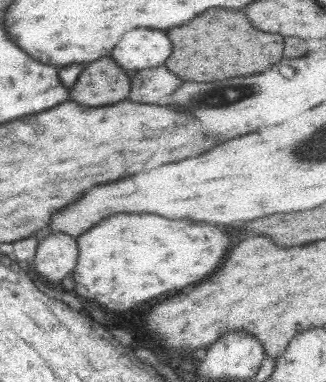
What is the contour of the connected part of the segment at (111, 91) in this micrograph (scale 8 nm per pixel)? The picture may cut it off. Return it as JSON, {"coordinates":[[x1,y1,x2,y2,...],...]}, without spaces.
{"coordinates":[[102,57,78,75,68,97,70,101,88,107,118,103,129,96,130,83,122,67,118,67,110,57]]}

